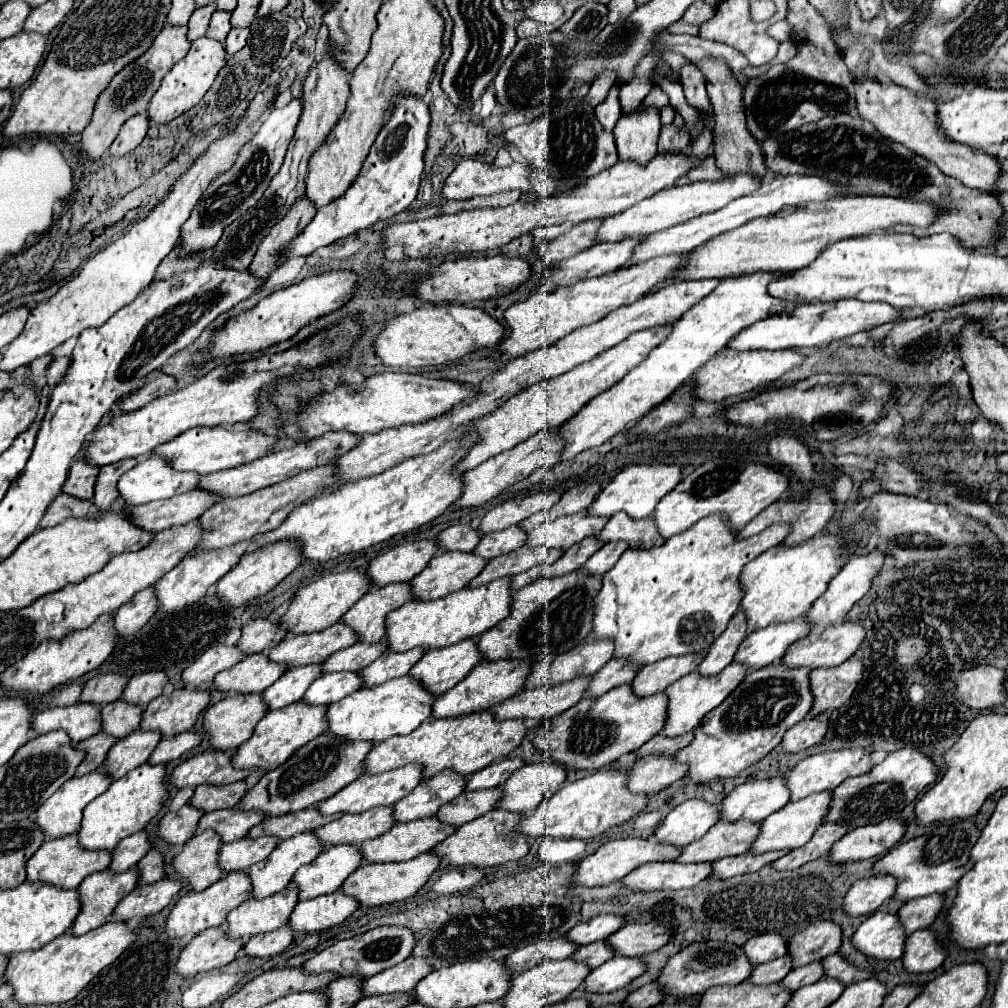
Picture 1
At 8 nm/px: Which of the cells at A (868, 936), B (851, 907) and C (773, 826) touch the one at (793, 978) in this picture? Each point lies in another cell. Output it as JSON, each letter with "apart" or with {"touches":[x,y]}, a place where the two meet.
{"A":"apart","B":"apart","C":"apart"}

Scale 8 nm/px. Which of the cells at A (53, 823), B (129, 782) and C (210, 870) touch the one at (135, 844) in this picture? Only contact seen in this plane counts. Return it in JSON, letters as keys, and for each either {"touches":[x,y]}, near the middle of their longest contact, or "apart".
{"A":"apart","B":{"touches":[124,838]},"C":"apart"}

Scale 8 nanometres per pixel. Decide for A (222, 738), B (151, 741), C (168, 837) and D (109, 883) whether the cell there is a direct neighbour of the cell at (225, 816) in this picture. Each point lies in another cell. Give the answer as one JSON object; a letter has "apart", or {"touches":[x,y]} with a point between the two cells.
{"A":"apart","B":"apart","C":{"touches":[197,823]},"D":"apart"}

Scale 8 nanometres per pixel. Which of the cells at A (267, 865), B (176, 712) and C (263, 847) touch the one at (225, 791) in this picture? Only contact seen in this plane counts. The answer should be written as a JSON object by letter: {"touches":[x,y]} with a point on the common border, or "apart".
{"A":"apart","B":"apart","C":"apart"}

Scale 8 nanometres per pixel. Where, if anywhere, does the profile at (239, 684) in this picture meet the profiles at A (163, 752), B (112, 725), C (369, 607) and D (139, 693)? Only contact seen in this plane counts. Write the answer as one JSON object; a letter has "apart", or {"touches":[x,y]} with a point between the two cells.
{"A":"apart","B":"apart","C":"apart","D":"apart"}

